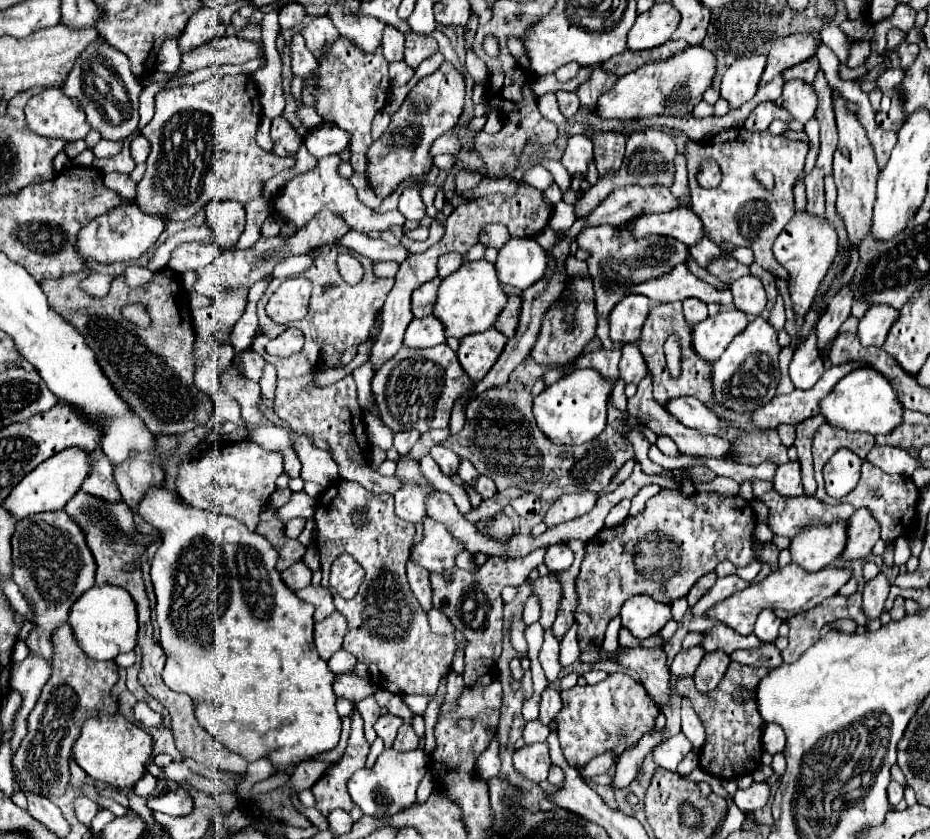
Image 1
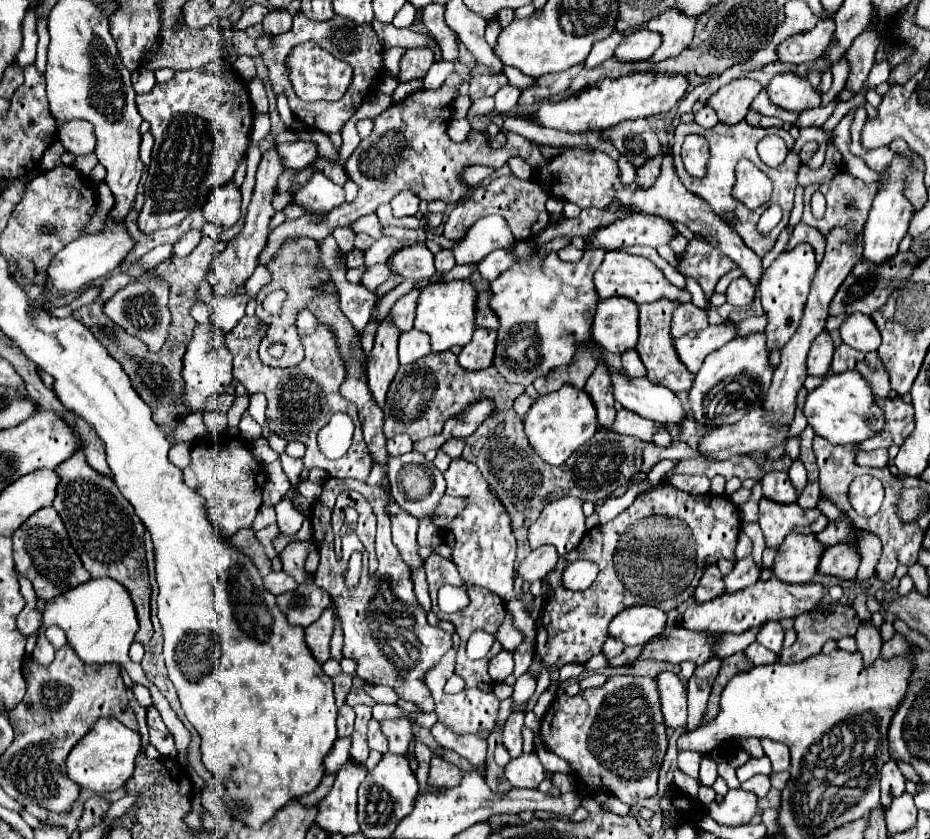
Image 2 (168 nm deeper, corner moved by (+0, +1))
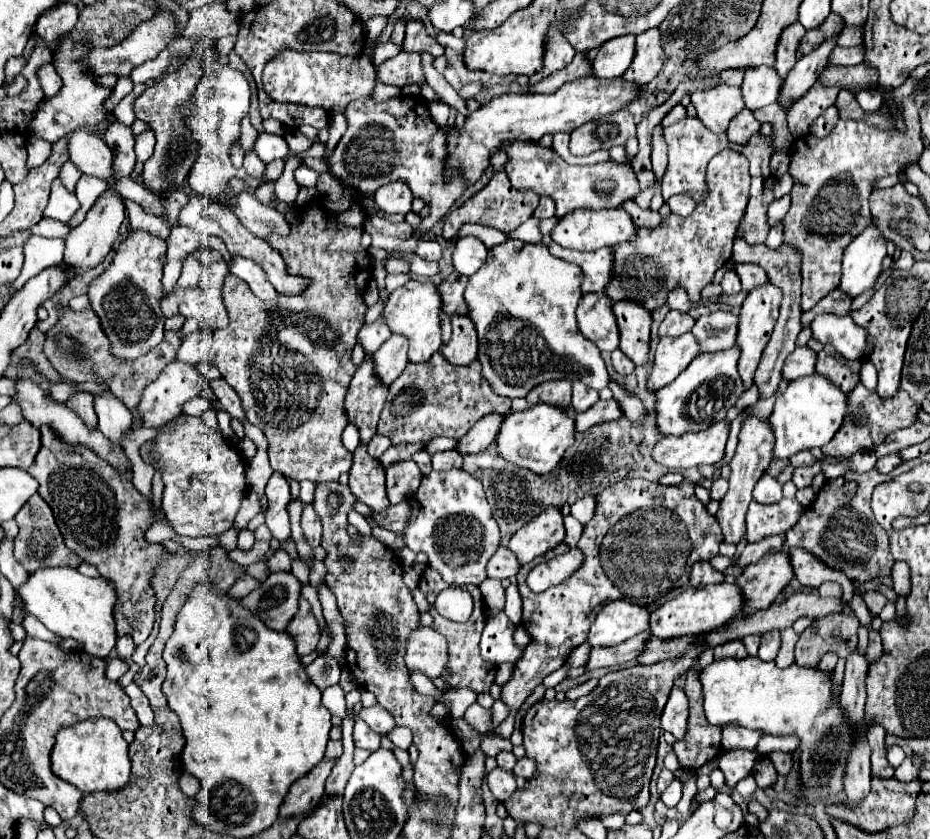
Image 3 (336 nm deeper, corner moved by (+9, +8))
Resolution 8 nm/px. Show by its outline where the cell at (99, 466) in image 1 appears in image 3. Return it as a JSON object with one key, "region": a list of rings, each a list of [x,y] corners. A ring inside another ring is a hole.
{"region":[[[85,391],[73,393],[73,395],[67,399],[67,405],[69,405],[69,409],[73,409],[77,415],[81,415],[83,421],[85,421],[89,427],[97,427],[97,417],[95,417],[95,411],[93,411],[93,395],[91,395],[91,393],[85,393]]]}

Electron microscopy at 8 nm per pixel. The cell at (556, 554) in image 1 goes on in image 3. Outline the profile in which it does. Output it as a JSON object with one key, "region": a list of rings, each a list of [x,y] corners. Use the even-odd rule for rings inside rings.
{"region":[[[499,547],[489,563],[487,563],[487,577],[489,579],[509,579],[513,575],[517,575],[519,571],[519,565],[517,565],[517,557],[513,557],[513,553],[507,549],[507,547]]]}

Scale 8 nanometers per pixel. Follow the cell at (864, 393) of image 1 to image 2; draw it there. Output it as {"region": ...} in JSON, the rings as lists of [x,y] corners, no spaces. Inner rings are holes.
{"region":[[[856,370],[842,374],[830,374],[814,392],[808,394],[804,404],[804,414],[814,432],[832,444],[850,444],[874,438],[882,432],[886,418],[882,408],[876,404],[870,382]]]}

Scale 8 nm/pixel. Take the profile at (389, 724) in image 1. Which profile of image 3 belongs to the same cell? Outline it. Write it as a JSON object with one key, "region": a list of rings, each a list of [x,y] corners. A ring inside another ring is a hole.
{"region":[[[361,719],[355,721],[355,731],[353,731],[353,741],[355,741],[355,747],[359,749],[369,749],[369,751],[375,751],[381,743],[381,735],[371,731],[369,725]]]}

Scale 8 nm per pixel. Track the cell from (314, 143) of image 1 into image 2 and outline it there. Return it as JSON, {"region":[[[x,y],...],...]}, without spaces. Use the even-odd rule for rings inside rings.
{"region":[[[304,140],[294,144],[280,144],[278,152],[282,154],[286,168],[306,168],[320,156],[318,146],[314,142],[304,142]]]}

